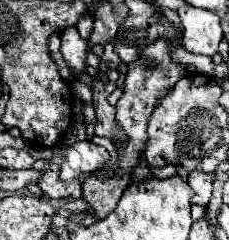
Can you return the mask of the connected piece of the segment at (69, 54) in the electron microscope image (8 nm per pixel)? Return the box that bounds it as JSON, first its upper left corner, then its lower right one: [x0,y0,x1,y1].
[60,26,88,72]

